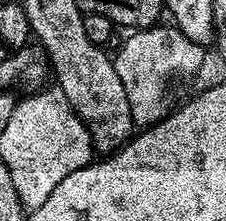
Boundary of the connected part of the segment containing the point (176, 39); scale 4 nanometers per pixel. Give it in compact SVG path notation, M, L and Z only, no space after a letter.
M152 26L142 30L135 30L131 36L119 48L119 53L114 53L113 59L117 74L121 74L121 82L125 86L125 94L129 98L131 107L131 118L136 125L147 126L160 119L161 112L155 108L166 109L167 104L167 76L175 76L178 72L195 72L199 68L199 63L203 60L204 45L195 44L185 34L174 26Z

